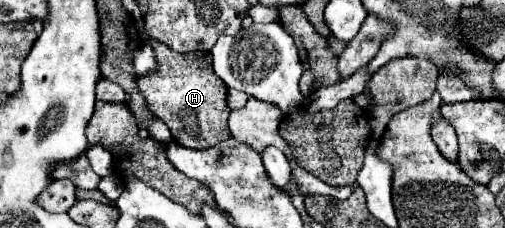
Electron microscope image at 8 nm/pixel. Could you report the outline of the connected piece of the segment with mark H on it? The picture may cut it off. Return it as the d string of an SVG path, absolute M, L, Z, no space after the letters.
M149 41L149 45L155 49L159 65L155 73L141 77L137 87L145 97L149 111L165 121L175 143L203 151L227 139L227 117L231 111L227 107L227 87L223 81L219 81L219 77L215 77L215 71L211 69L211 55L205 51L177 53L157 41Z

